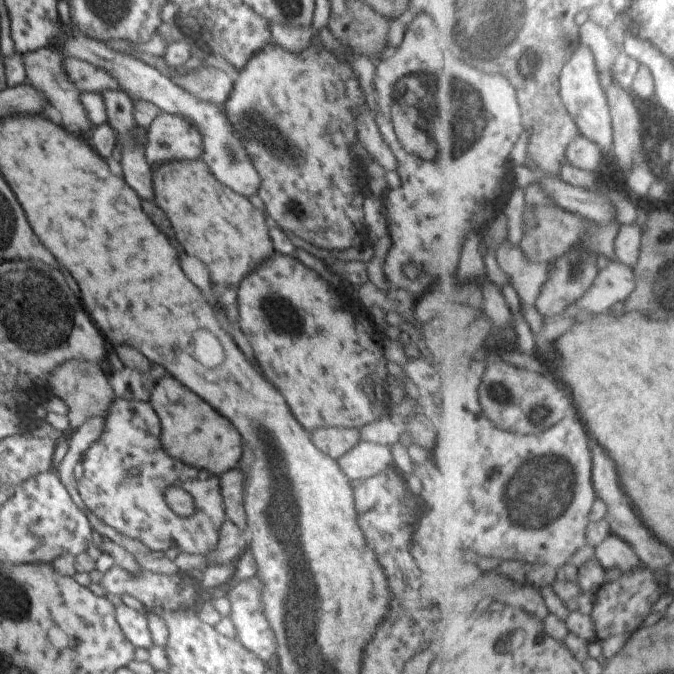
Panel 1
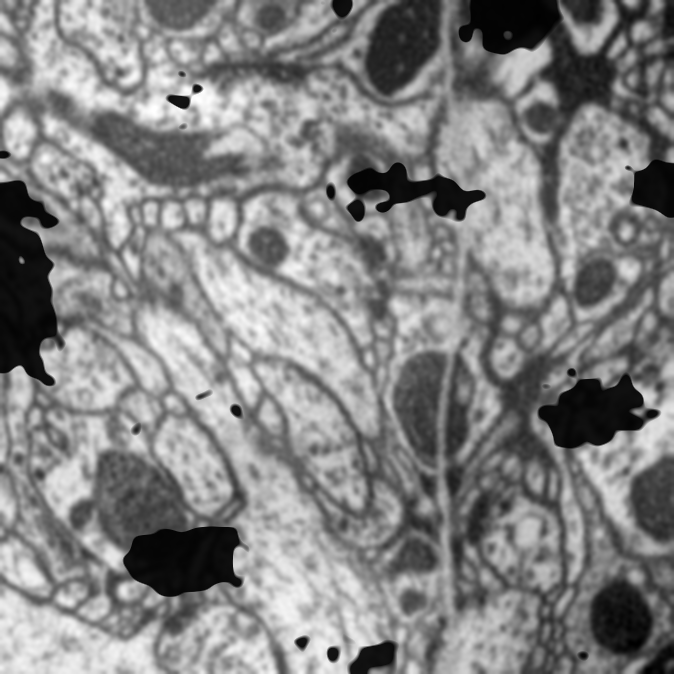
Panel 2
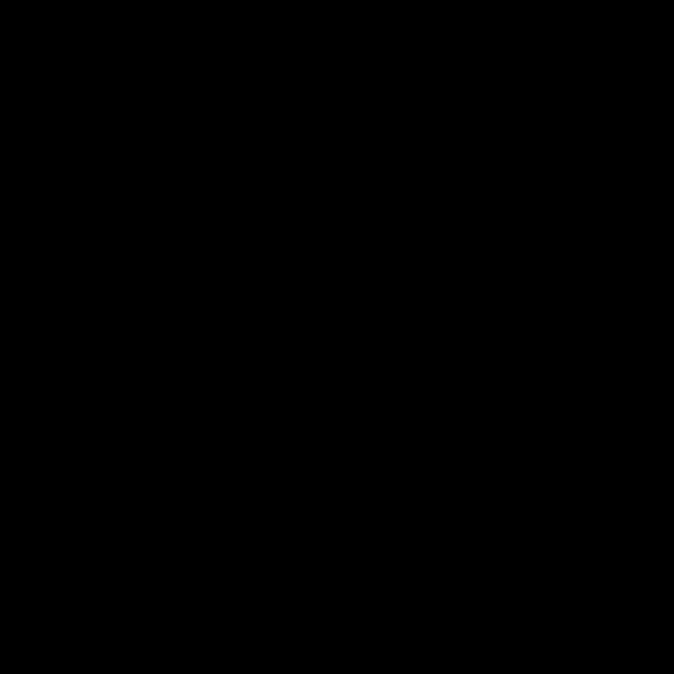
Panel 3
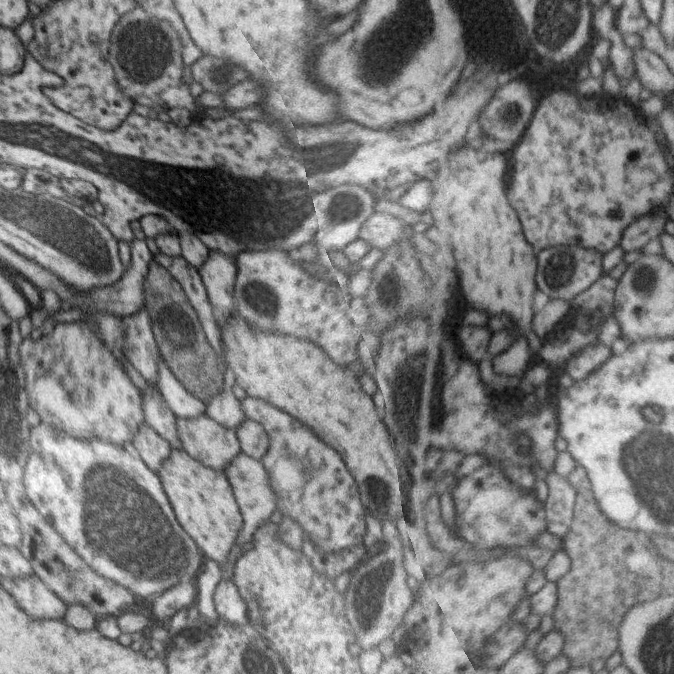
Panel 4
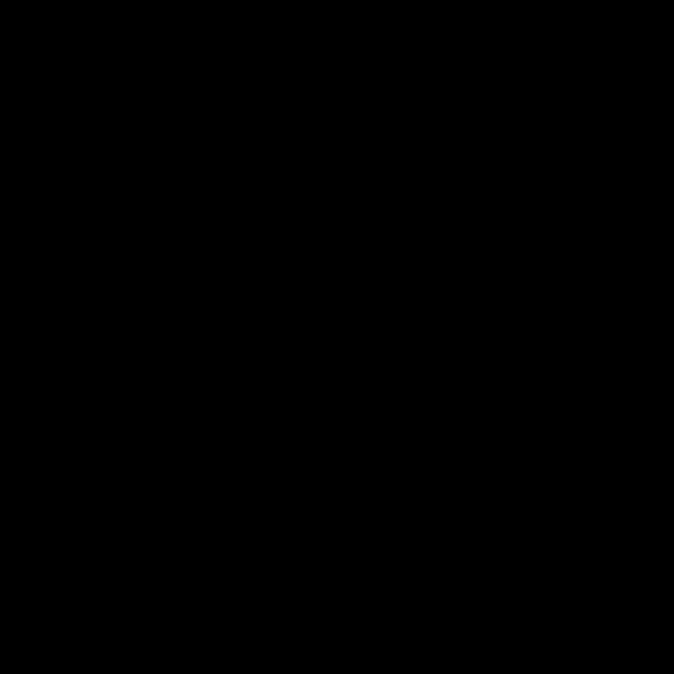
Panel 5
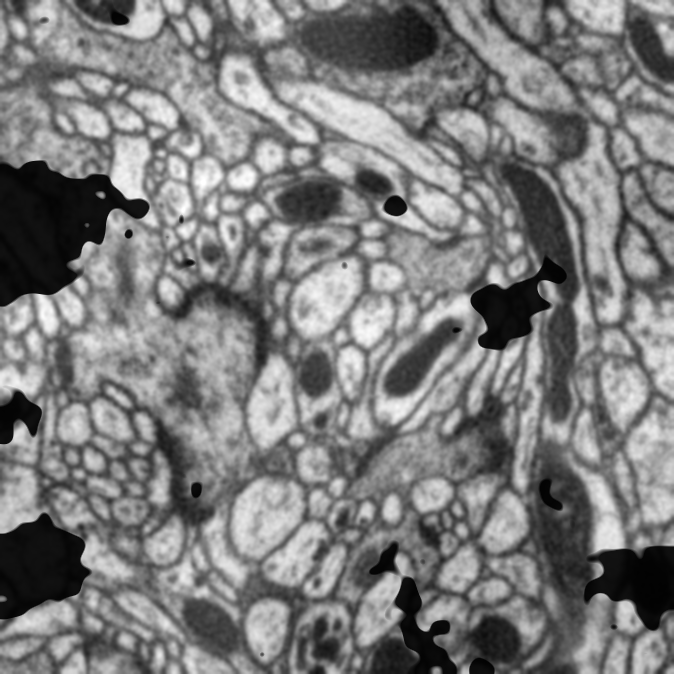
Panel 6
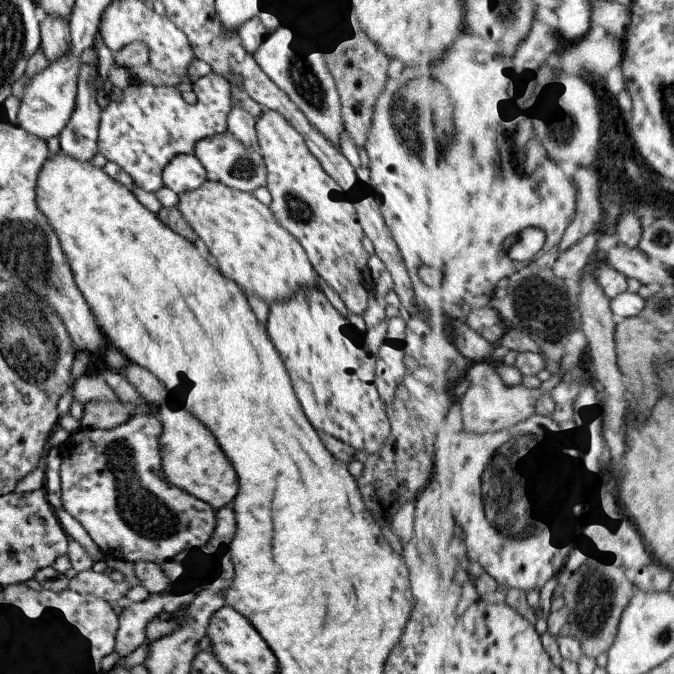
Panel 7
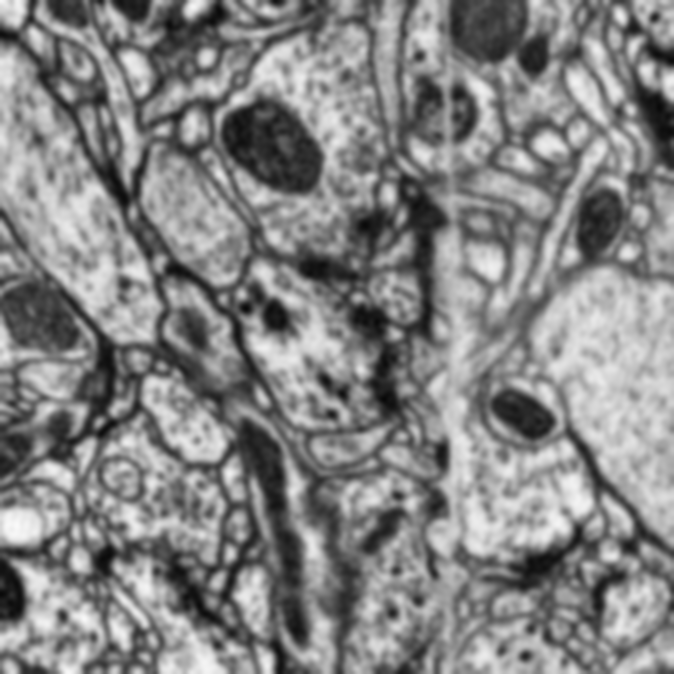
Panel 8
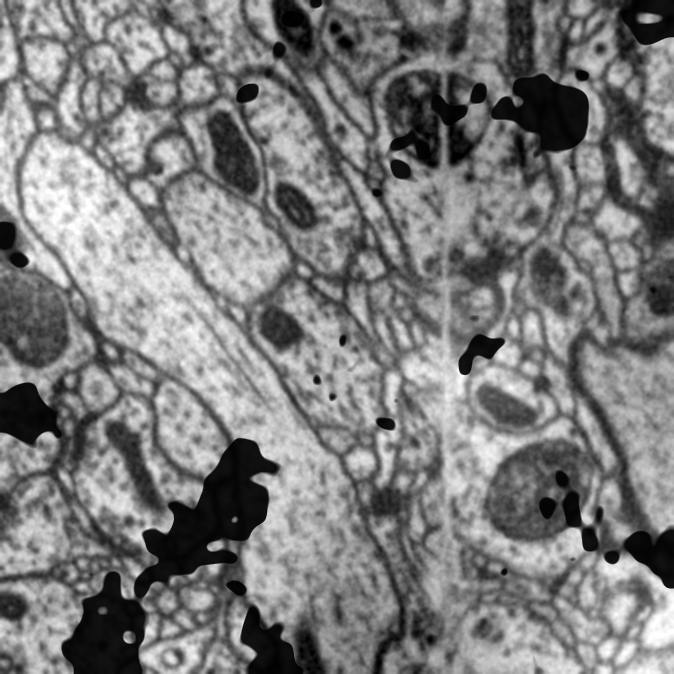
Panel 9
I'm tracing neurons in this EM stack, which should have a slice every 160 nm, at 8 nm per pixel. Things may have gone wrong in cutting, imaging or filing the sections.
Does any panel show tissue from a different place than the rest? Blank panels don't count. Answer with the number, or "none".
6

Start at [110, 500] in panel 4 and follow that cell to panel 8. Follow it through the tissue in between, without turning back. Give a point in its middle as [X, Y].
[181, 506]

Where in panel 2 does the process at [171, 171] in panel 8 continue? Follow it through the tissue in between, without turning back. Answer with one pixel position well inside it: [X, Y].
[269, 318]

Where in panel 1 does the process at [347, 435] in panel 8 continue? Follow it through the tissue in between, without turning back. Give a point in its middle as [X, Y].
[334, 442]

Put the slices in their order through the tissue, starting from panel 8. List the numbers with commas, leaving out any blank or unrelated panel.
8, 1, 9, 7, 2, 4

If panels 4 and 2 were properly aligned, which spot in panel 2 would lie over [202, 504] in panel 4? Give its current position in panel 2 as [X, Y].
[197, 477]

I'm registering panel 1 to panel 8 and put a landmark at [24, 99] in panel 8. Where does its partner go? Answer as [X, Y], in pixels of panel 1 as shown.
[19, 112]

